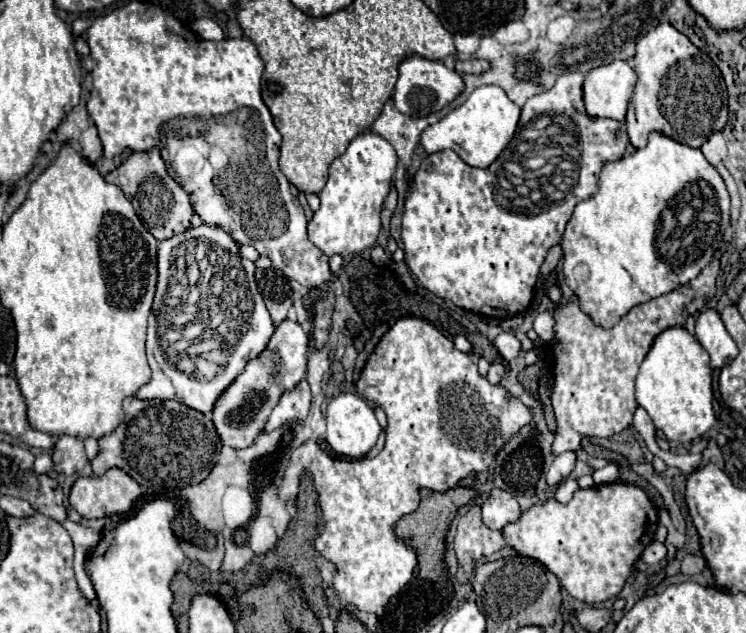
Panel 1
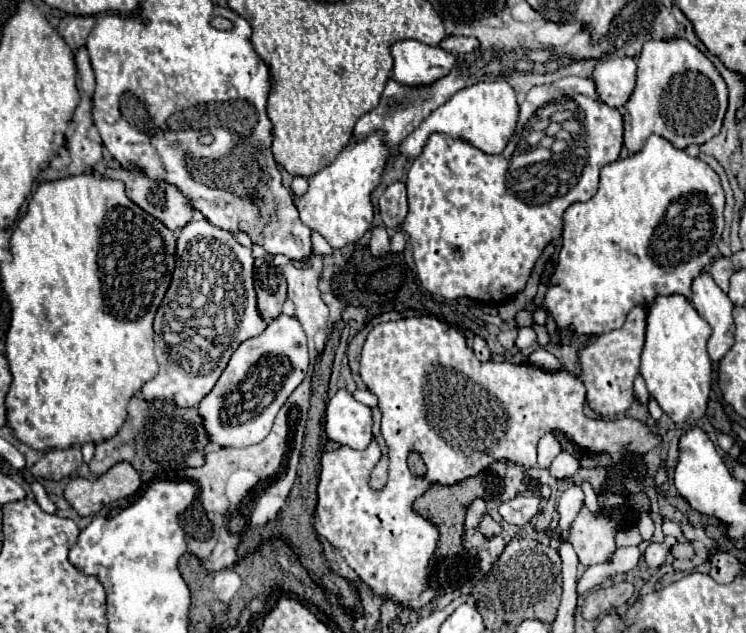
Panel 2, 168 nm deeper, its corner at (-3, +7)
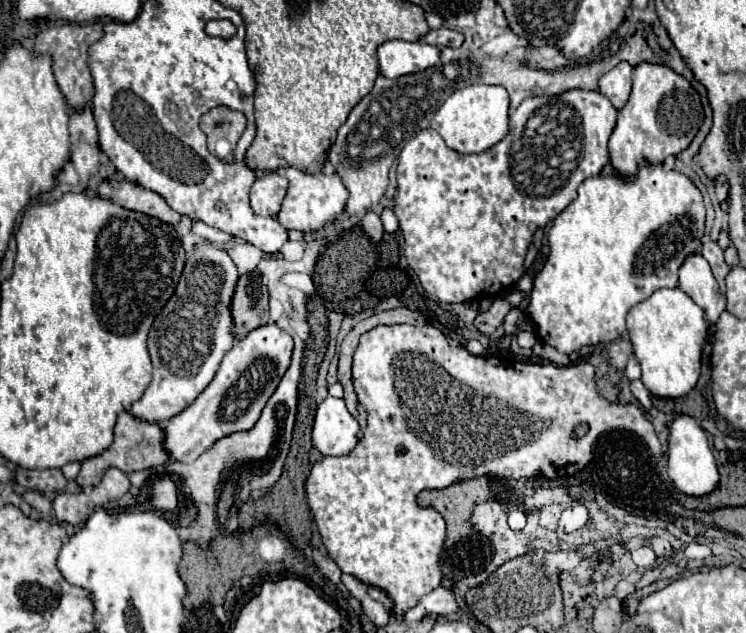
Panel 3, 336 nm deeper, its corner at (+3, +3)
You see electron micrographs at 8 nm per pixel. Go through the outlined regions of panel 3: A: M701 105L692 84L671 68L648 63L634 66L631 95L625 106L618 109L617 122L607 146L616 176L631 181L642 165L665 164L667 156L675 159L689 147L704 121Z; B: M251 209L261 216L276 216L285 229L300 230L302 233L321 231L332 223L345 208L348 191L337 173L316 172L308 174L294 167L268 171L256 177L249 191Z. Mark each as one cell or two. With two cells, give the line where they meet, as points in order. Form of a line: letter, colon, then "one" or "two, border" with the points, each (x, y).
A: one
B: two, border (281, 170), (286, 186), (278, 213)

